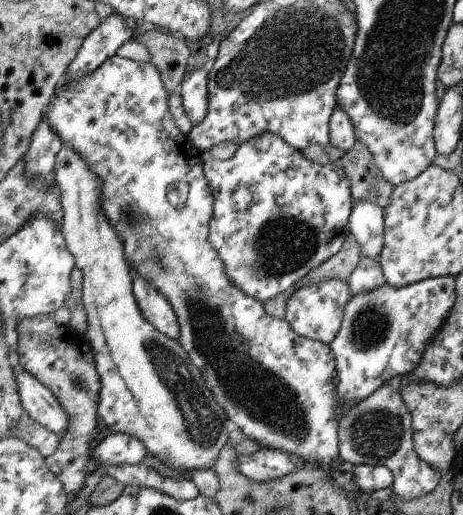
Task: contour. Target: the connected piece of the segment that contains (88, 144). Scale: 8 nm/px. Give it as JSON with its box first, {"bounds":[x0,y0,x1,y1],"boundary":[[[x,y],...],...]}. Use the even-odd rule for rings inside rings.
{"bounds":[48,56,343,475],"boundary":[[[114,56],[111,60],[106,61],[96,73],[88,75],[80,83],[78,83],[78,79],[74,79],[70,83],[70,89],[66,87],[64,91],[60,91],[60,95],[55,96],[52,102],[48,117],[50,117],[52,127],[58,129],[64,143],[68,147],[76,149],[88,161],[88,165],[92,165],[92,169],[98,173],[100,181],[104,181],[104,193],[106,193],[104,209],[114,219],[122,239],[126,237],[126,253],[130,264],[140,271],[142,277],[154,281],[154,285],[158,286],[162,293],[172,301],[176,313],[179,314],[181,328],[183,329],[180,340],[191,353],[194,364],[202,371],[204,381],[214,394],[216,403],[221,405],[225,411],[230,427],[238,428],[248,439],[256,441],[261,448],[266,447],[266,449],[278,449],[284,453],[292,453],[292,455],[304,459],[311,467],[326,469],[330,475],[332,470],[336,471],[340,465],[343,466],[342,458],[339,455],[339,420],[335,417],[336,383],[338,383],[338,379],[336,377],[336,359],[332,357],[331,346],[327,342],[311,340],[297,334],[285,319],[268,315],[264,310],[262,301],[250,297],[244,291],[240,291],[236,285],[232,285],[231,278],[228,277],[227,270],[224,269],[223,261],[209,241],[209,221],[213,215],[214,193],[212,193],[204,175],[202,154],[192,143],[192,136],[182,133],[176,117],[174,117],[170,105],[170,94],[163,73],[157,66],[150,63]],[[180,181],[190,183],[190,195],[187,197],[186,205],[176,205],[176,201],[172,201],[172,189],[176,189],[176,185],[180,185]]]}

